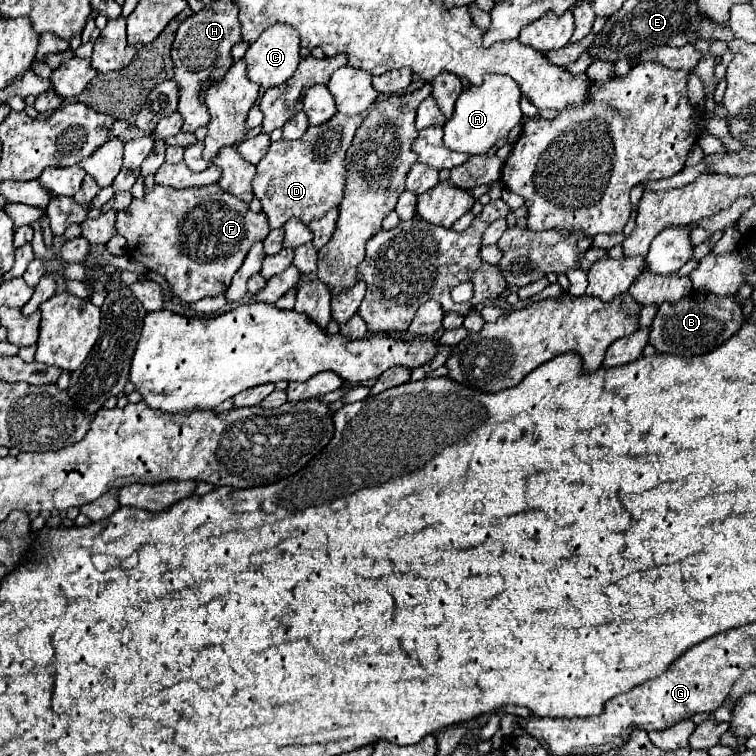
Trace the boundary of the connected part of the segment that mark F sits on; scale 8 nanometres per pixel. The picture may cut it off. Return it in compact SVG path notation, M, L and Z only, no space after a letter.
M155 184L153 190L145 192L143 200L133 200L127 210L117 212L117 232L127 240L127 256L131 260L137 260L153 272L165 276L173 288L173 294L181 300L197 302L207 296L225 294L233 274L243 264L253 242L269 234L269 224L263 212L251 212L249 204L221 190L217 184L185 190L163 188Z

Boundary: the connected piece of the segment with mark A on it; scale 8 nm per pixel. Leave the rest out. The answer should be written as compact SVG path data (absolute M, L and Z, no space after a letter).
M503 74L485 76L481 86L469 86L461 92L455 104L455 112L451 120L443 126L445 130L445 146L455 152L465 154L485 154L489 148L495 146L499 138L507 138L511 128L521 122L521 108L519 108L519 86L513 78Z

